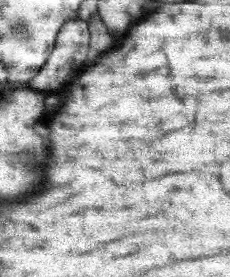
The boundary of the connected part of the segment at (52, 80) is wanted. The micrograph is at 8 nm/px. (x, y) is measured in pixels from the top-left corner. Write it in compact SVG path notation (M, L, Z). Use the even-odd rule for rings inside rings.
M79 18L67 21L56 34L54 49L40 67L38 77L32 78L28 87L40 91L58 89L72 75L72 71L76 71L86 61L86 57L92 57L87 21Z

